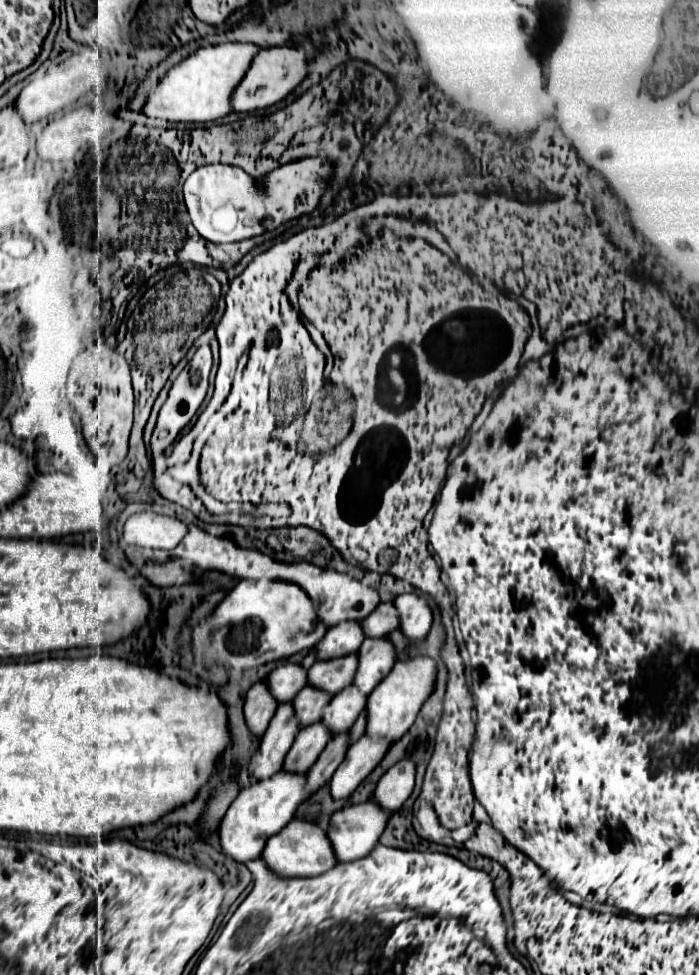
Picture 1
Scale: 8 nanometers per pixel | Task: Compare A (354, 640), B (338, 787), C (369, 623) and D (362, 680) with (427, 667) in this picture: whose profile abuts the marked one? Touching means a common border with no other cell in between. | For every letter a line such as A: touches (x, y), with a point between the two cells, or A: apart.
A: apart
B: touches (378, 738)
C: apart
D: touches (382, 679)

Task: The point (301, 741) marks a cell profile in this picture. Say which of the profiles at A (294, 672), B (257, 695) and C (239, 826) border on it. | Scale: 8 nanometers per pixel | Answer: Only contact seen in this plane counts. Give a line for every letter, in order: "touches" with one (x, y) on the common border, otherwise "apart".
A: apart
B: apart
C: touches (293, 772)

